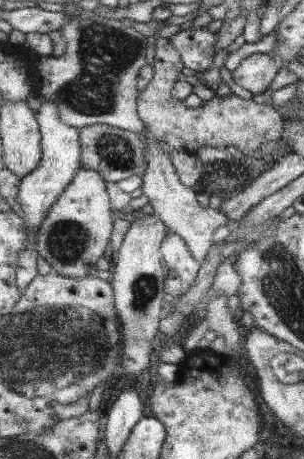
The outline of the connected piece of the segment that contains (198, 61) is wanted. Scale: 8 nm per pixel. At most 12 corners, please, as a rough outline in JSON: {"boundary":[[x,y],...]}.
{"boundary":[[207,27],[180,31],[170,41],[185,73],[214,63],[216,33]]}

